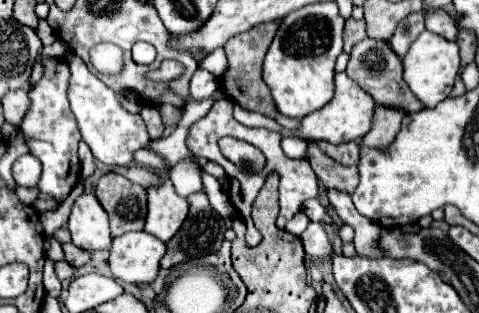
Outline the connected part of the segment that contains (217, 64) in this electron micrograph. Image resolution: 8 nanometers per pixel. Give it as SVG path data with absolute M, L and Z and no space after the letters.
M219 47L203 60L200 67L210 71L215 77L220 78L225 72L227 65L224 47Z

